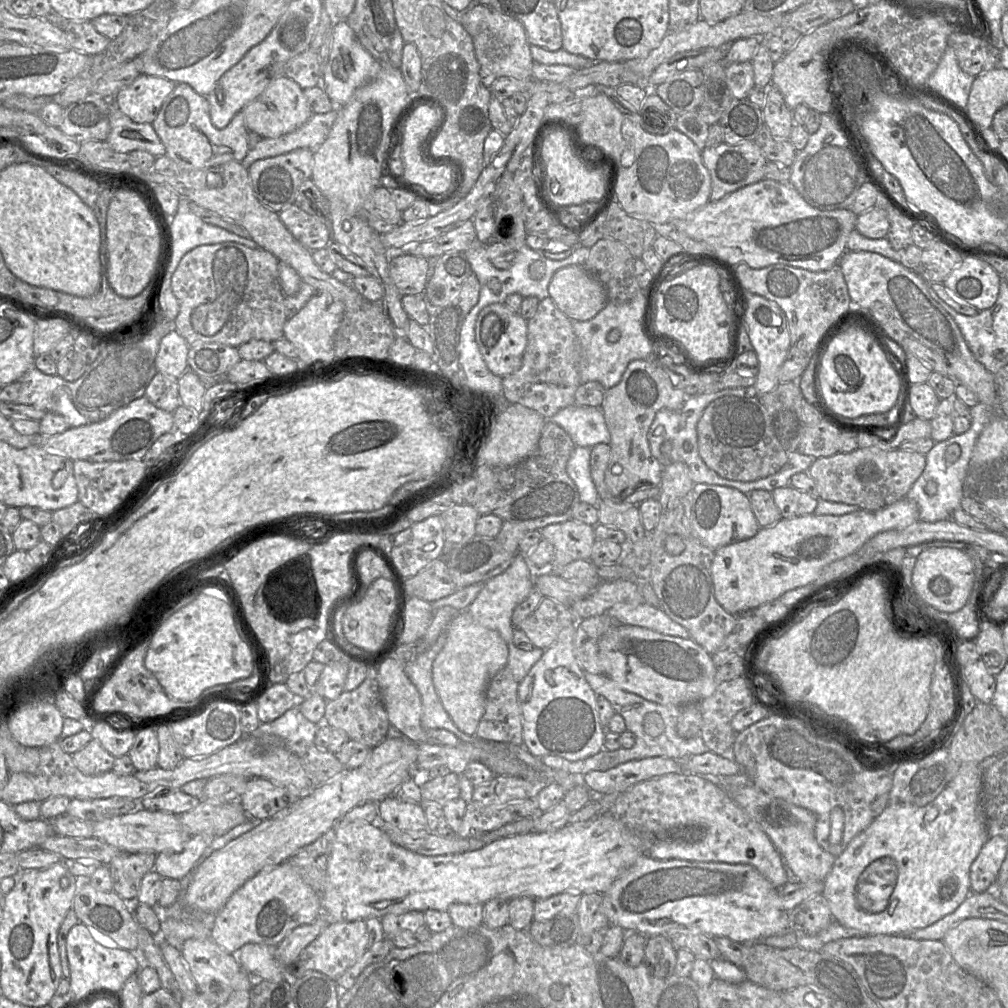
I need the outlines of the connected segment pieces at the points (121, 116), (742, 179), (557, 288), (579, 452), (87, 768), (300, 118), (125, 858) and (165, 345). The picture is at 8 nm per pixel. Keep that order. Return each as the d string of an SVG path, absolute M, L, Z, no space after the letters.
M111 101L110 132L108 144L116 152L147 151L155 157L165 155L165 146L155 132L152 123L132 121Z
M745 141L734 146L721 143L715 147L705 147L701 151L701 157L711 176L710 201L721 200L740 188L765 179L767 159L754 141Z
M583 265L556 271L548 286L549 297L569 318L588 321L608 303L604 285Z
M575 446L567 462L566 471L575 483L580 500L598 506L599 494L590 472L590 447Z
M92 739L71 755L74 765L85 775L100 775L111 771L115 757L99 741Z
M280 74L272 79L265 90L241 111L250 132L263 138L278 138L303 125L311 116L303 90L297 82Z
M120 853L107 865L113 880L113 892L122 899L138 898L142 878L154 868L156 854Z
M172 329L166 334L159 346L155 366L159 373L174 378L180 378L188 369L187 356L189 344Z

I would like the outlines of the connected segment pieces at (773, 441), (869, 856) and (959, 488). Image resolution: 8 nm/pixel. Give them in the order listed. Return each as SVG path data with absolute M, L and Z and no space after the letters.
M799 380L779 383L772 391L755 397L723 396L712 401L697 423L698 452L708 468L723 478L741 482L765 478L780 470L789 455L798 450L804 431L804 397L799 384Z
M978 763L962 764L952 781L929 804L918 807L902 803L889 803L884 811L848 844L846 849L835 859L833 867L824 880L823 895L829 905L834 920L846 928L861 932L861 936L871 935L908 935L911 932L928 927L944 916L956 910L971 893L970 867L981 848L989 838L985 817L981 805L983 771Z
M982 402L971 408L972 424L963 434L954 434L947 440L936 442L926 454L926 466L911 486L906 498L914 501L919 509L919 519L936 522L951 518L966 495L966 477L971 469L971 457L977 439L994 416L993 407Z

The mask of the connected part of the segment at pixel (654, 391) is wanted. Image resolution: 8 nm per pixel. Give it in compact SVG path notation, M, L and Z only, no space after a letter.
M645 359L631 361L620 382L606 390L600 406L611 436L605 482L614 496L626 498L642 484L660 485L666 466L652 455L648 432L659 410L680 410L687 397L684 389L674 386L665 372Z

